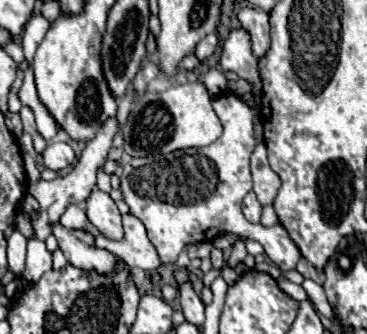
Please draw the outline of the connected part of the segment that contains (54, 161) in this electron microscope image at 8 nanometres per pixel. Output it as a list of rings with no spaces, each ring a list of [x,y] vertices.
[[[54,142],[48,144],[48,148],[42,154],[42,162],[46,168],[58,172],[62,168],[68,168],[74,162],[74,150],[66,142]]]

